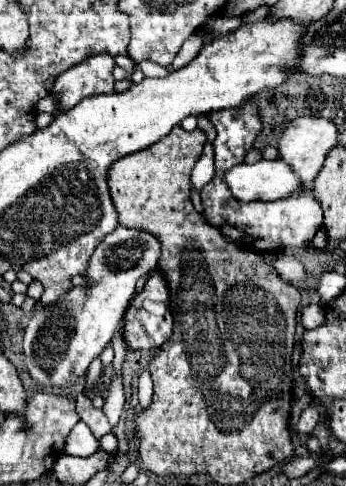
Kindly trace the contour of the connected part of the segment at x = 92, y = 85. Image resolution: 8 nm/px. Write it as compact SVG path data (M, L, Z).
M98 54L62 72L52 86L52 96L58 102L58 110L54 116L70 110L86 96L112 94L114 92L112 68L114 58L110 58L108 54Z

